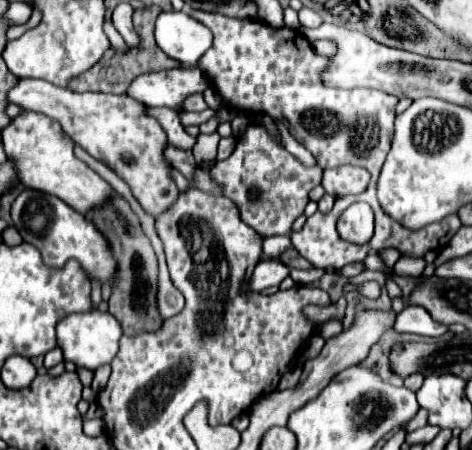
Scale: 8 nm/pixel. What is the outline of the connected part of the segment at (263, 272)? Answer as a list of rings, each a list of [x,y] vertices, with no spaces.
[[[261,259],[249,279],[249,289],[261,293],[267,287],[279,285],[289,275],[289,267],[277,263],[277,259]]]

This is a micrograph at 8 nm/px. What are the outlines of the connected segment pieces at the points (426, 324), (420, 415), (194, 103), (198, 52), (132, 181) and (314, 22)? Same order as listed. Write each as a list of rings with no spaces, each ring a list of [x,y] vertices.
[[[405,307],[395,321],[395,331],[397,333],[415,333],[415,335],[423,335],[423,337],[441,337],[443,333],[447,333],[453,327],[445,327],[443,323],[437,323],[429,311],[425,311],[423,307]]]
[[[420,408],[413,419],[411,419],[407,425],[407,432],[415,431],[419,428],[424,427],[428,424],[428,413],[427,410]]]
[[[193,93],[181,107],[181,111],[205,111],[207,103],[203,99],[203,93]]]
[[[185,11],[159,13],[155,21],[157,47],[181,65],[197,65],[199,57],[209,49],[213,37],[209,29],[189,17]]]
[[[19,79],[17,85],[7,91],[7,101],[57,119],[77,145],[81,145],[91,157],[111,167],[131,187],[137,201],[153,217],[177,199],[179,189],[171,181],[169,163],[163,157],[167,137],[161,125],[153,117],[145,115],[143,103],[131,99],[129,95],[75,93],[71,89],[59,91],[59,87],[41,79]]]
[[[303,7],[303,9],[299,11],[299,21],[301,21],[303,27],[319,27],[319,25],[323,23],[321,17],[319,17],[313,9],[307,9],[307,7]]]

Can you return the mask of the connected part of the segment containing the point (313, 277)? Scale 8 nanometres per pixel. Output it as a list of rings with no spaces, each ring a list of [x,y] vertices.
[[[291,269],[291,277],[299,285],[309,285],[325,275],[325,269]]]

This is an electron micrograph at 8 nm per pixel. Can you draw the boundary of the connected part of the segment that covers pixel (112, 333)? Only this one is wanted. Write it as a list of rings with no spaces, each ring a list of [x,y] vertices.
[[[93,309],[81,315],[67,315],[59,323],[57,335],[59,335],[59,347],[63,351],[65,361],[73,361],[77,367],[97,371],[101,365],[111,363],[119,353],[119,339],[123,337],[123,329],[113,315]]]

